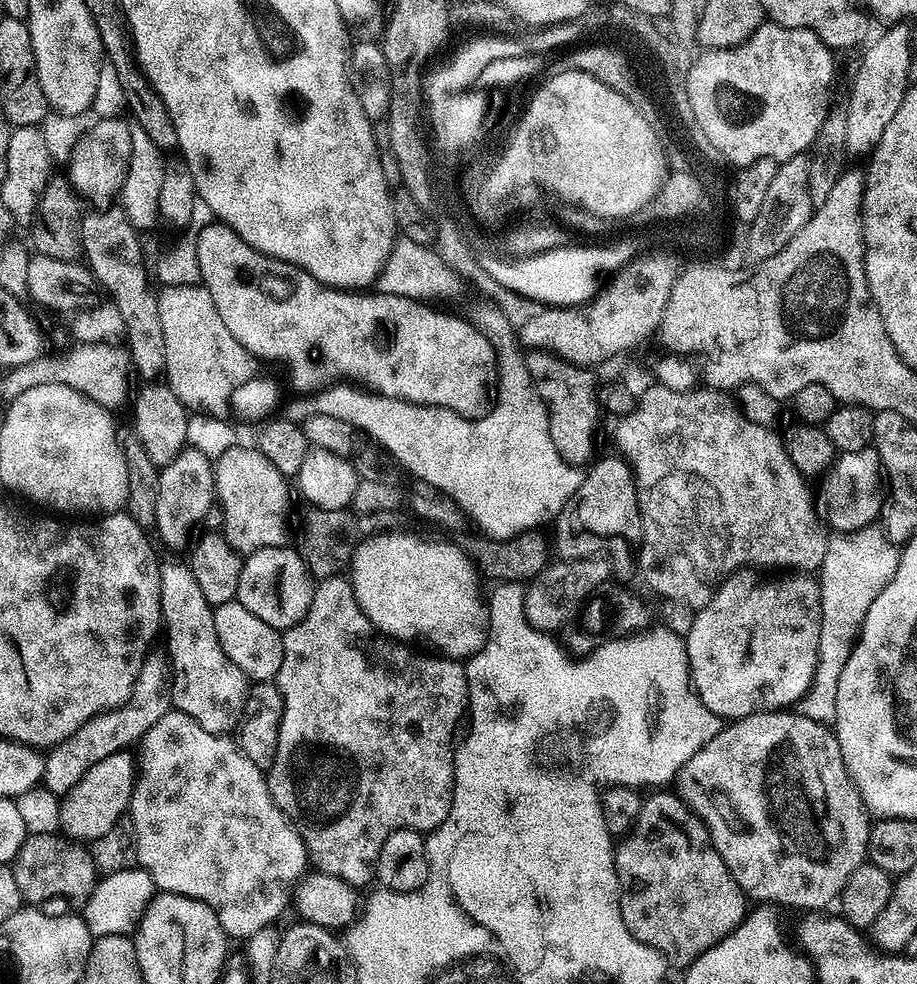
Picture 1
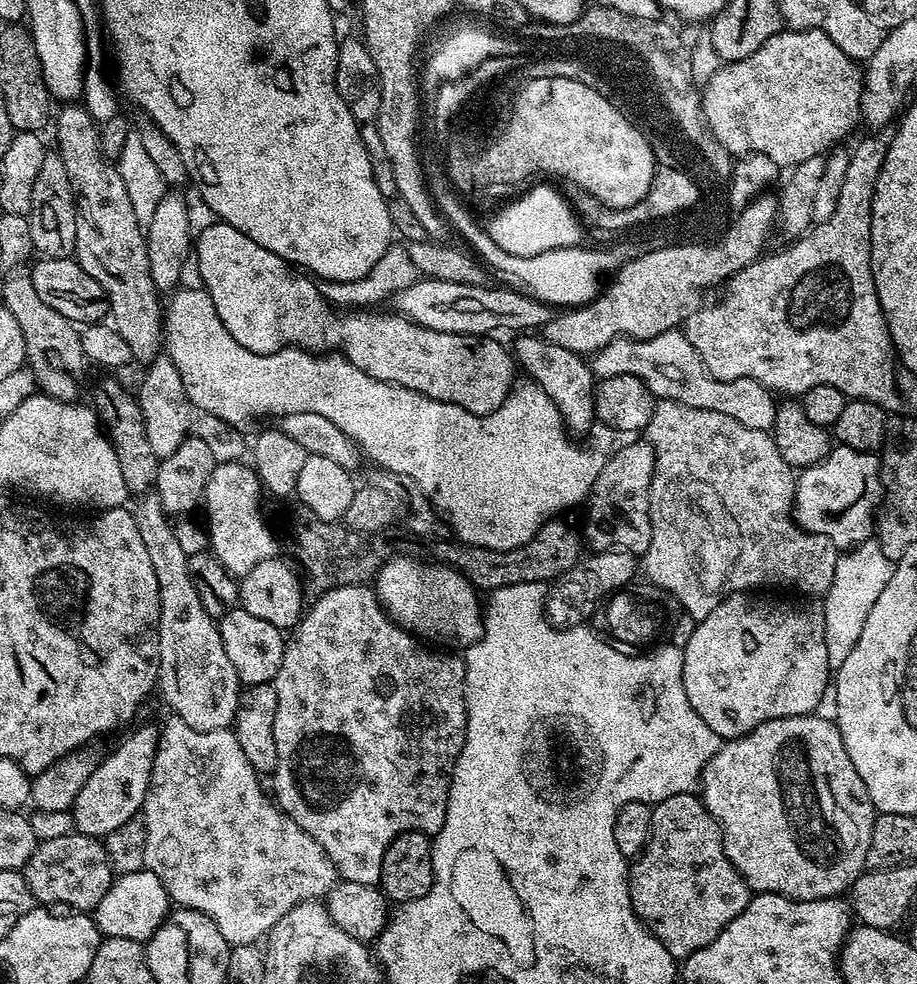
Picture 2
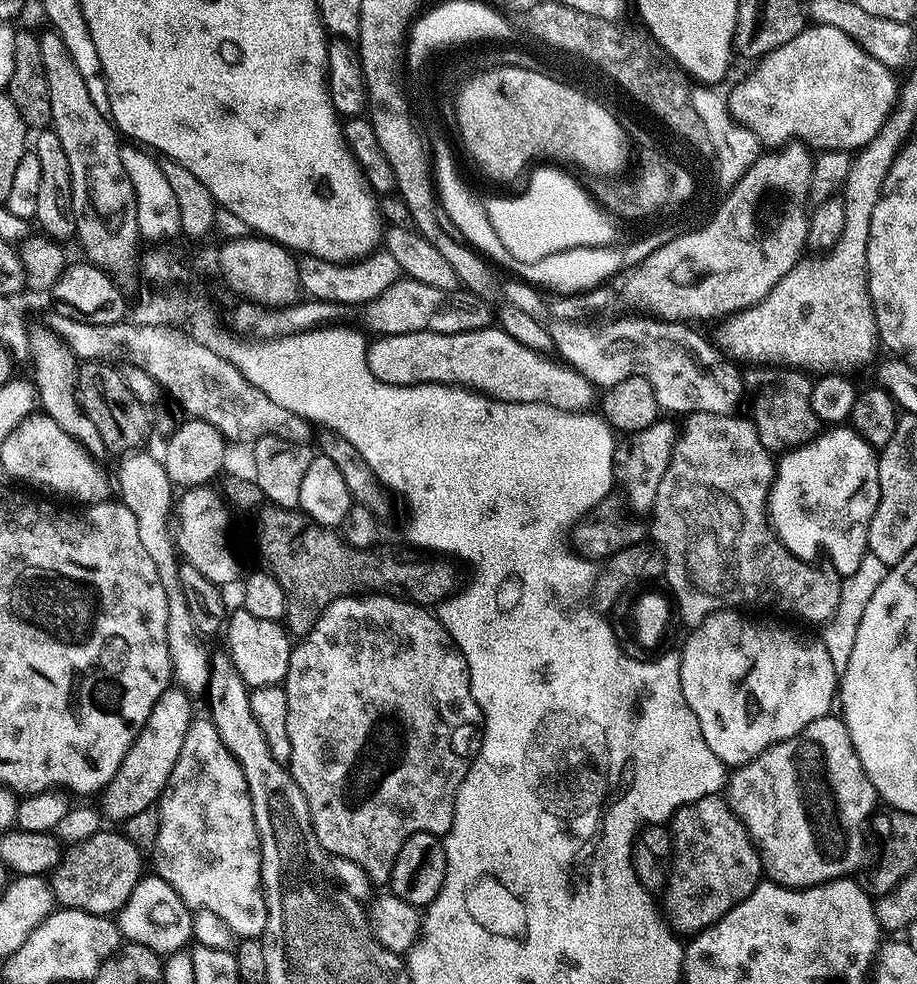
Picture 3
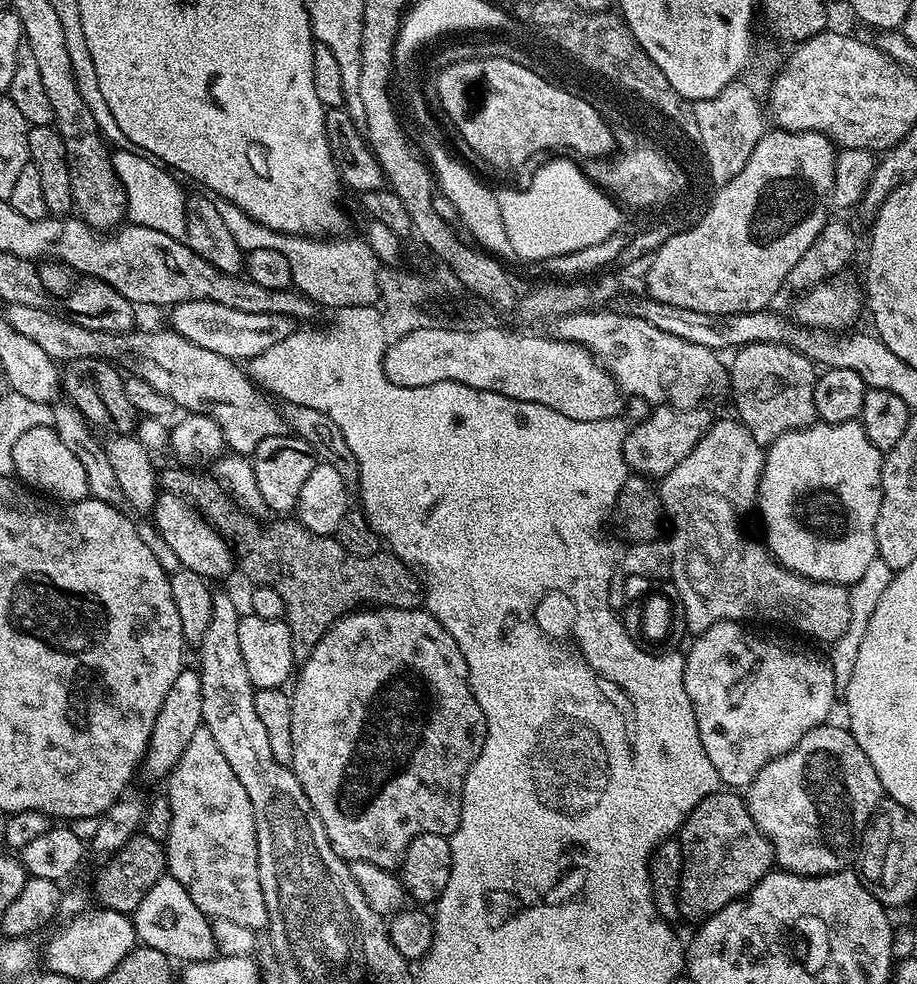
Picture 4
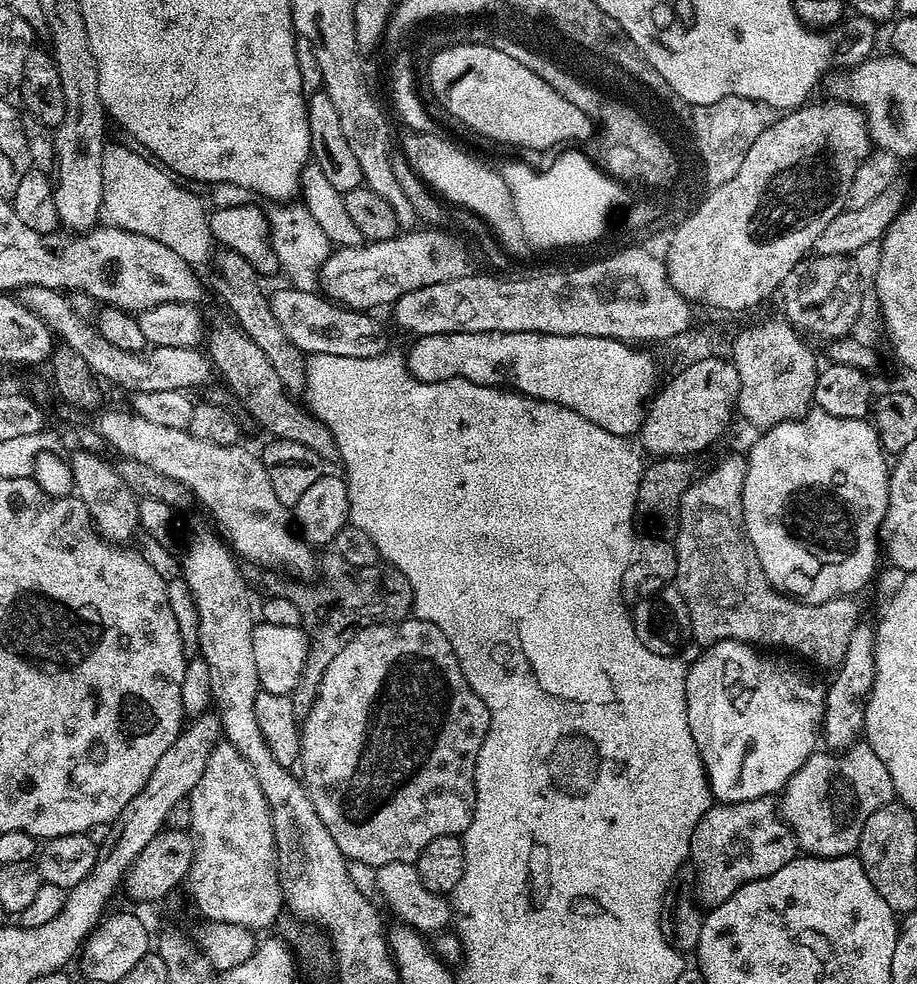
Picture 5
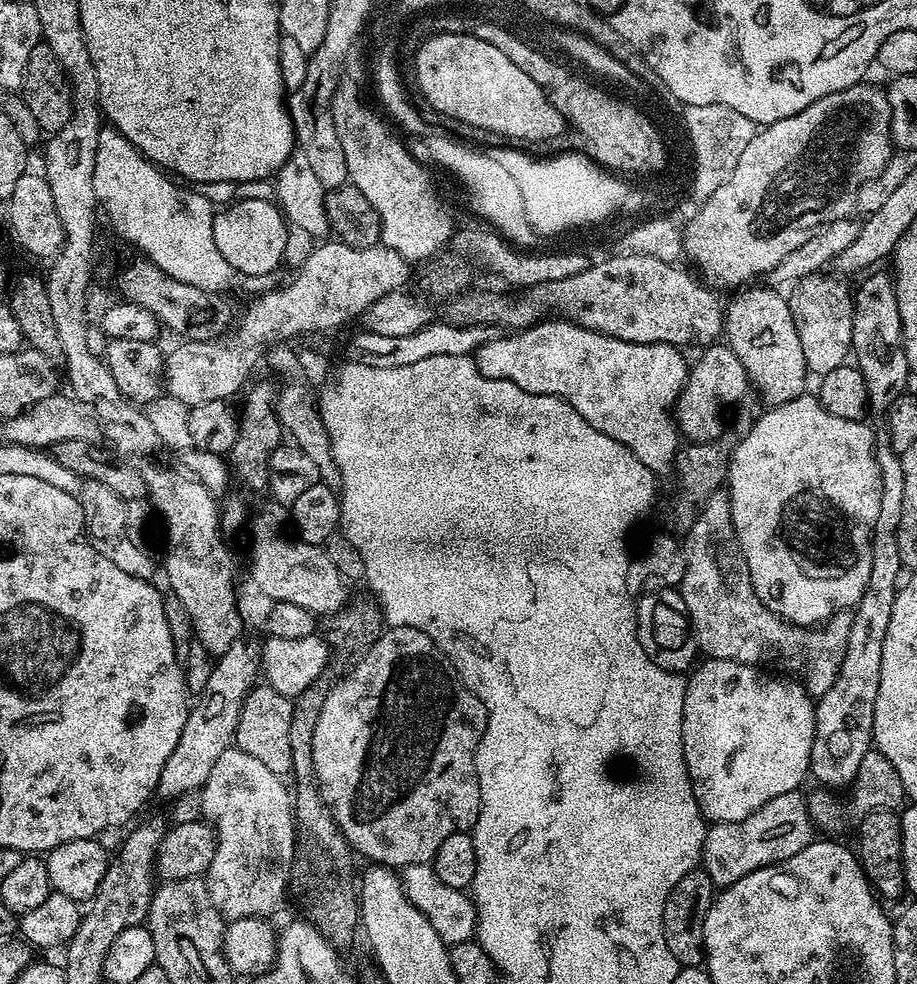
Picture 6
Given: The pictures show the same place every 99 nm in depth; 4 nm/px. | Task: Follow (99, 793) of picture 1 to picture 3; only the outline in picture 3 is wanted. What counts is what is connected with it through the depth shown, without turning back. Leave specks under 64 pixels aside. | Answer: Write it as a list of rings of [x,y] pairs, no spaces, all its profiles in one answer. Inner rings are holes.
[[[174,686],[169,687],[161,698],[158,698],[138,738],[131,744],[126,758],[122,760],[118,772],[99,795],[98,808],[107,821],[110,819],[123,822],[151,809],[159,801],[169,780],[170,771],[181,753],[182,739],[194,718],[190,703],[191,697],[183,689]]]

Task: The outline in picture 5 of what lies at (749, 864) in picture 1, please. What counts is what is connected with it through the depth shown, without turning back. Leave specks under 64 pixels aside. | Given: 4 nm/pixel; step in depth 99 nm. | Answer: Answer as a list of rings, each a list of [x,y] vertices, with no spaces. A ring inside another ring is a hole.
[[[856,742],[837,752],[813,751],[804,765],[784,784],[778,796],[778,811],[795,834],[796,847],[801,853],[810,856],[850,856],[860,847],[860,835],[866,818],[870,818],[874,810],[893,803],[895,796],[890,770],[882,766],[882,758],[874,754],[867,742]]]

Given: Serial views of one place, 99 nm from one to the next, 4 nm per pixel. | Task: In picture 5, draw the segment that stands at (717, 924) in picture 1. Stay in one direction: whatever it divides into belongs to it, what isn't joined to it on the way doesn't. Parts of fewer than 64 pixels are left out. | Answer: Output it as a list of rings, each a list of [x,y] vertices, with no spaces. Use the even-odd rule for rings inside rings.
[[[761,798],[747,800],[741,804],[713,803],[708,811],[700,815],[699,822],[694,826],[688,854],[696,871],[695,899],[705,909],[711,910],[726,902],[726,898],[730,898],[730,894],[734,894],[742,886],[766,878],[774,874],[774,870],[782,870],[782,866],[797,859],[798,849],[796,836],[780,815],[777,805],[771,799]]]

